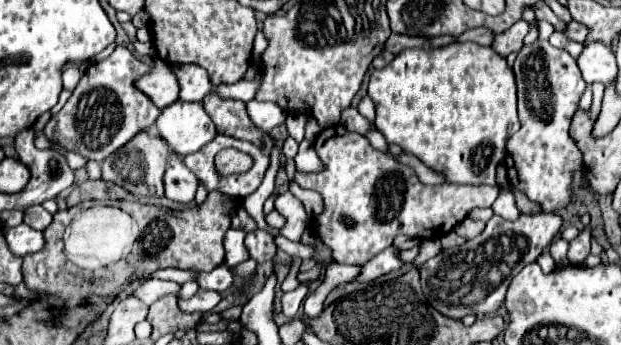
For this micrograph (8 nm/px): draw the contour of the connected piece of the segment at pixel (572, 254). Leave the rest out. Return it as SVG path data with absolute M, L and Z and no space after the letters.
M585 213L581 216L581 222L585 224L585 228L571 244L569 244L569 262L571 264L581 264L587 256L589 256L589 240L591 240L590 214Z

